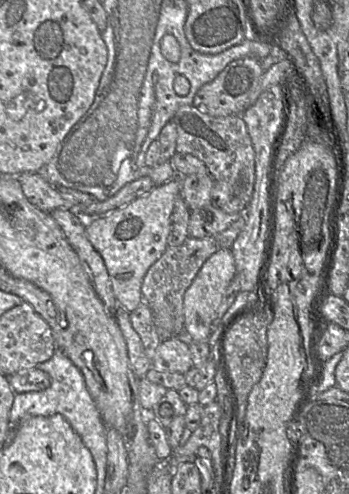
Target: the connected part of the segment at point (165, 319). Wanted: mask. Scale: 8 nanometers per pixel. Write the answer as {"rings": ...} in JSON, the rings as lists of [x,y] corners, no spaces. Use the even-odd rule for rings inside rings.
{"rings":[[[246,207],[238,213],[241,217],[222,232],[200,239],[188,236],[181,245],[167,247],[162,256],[147,271],[142,281],[141,293],[143,301],[152,310],[158,333],[167,330],[172,331],[175,336],[184,336],[184,294],[203,263],[213,253],[220,249],[231,248],[247,221]]]}

